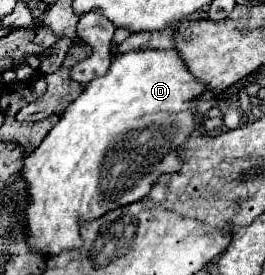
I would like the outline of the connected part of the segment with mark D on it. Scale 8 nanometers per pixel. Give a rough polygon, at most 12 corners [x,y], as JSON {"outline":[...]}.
{"outline":[[115,57],[25,161],[31,249],[179,169],[197,81]]}

